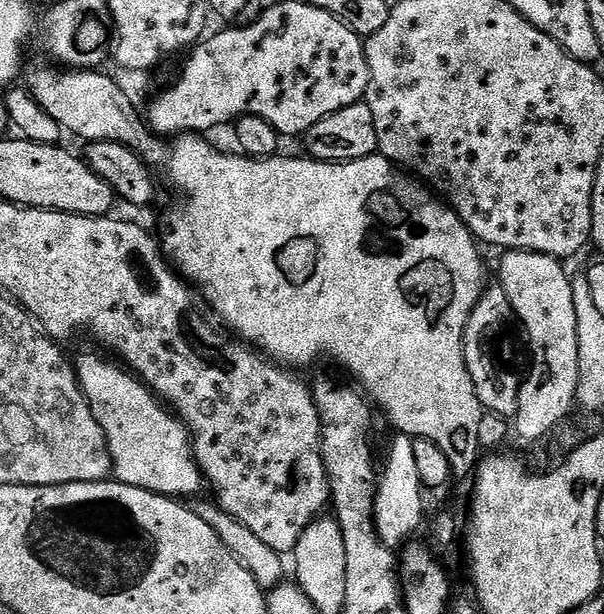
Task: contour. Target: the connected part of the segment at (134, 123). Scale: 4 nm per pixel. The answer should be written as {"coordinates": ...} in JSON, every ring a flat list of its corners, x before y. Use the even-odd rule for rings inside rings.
{"coordinates":[[39,65,28,73,25,87,34,95,37,103,53,116,64,132,73,133,85,143,121,142,123,146,129,146,134,150,153,171,159,172,160,169,167,176,168,183,179,192,179,202,168,211,167,218,163,221,163,237,161,233,163,255,198,290,202,300,209,303,210,312,234,336,244,343,250,343,270,360,295,371,299,371,302,365,313,364,322,353,335,361,340,361,360,381,358,384,362,392,376,406,379,404,383,408,384,415,391,420,395,431,405,437,412,439,424,437,437,443,437,447,445,451,445,459,449,459,452,474,456,478,470,478,474,474,481,460,479,432,485,410,475,394,473,379,469,379,469,367,465,367,463,336,465,327,469,323,469,315,473,307,477,307,479,298,483,296,485,288,483,257,479,254,480,246,474,235,467,230,463,220,455,214,455,210,450,205,440,200,430,188,420,184,414,176,408,175,382,155,338,163,308,159,303,155,248,157,235,151,218,153,203,135,184,133,171,140,161,138,158,134,152,133,132,97,115,80,97,71,59,71,49,65]]}

